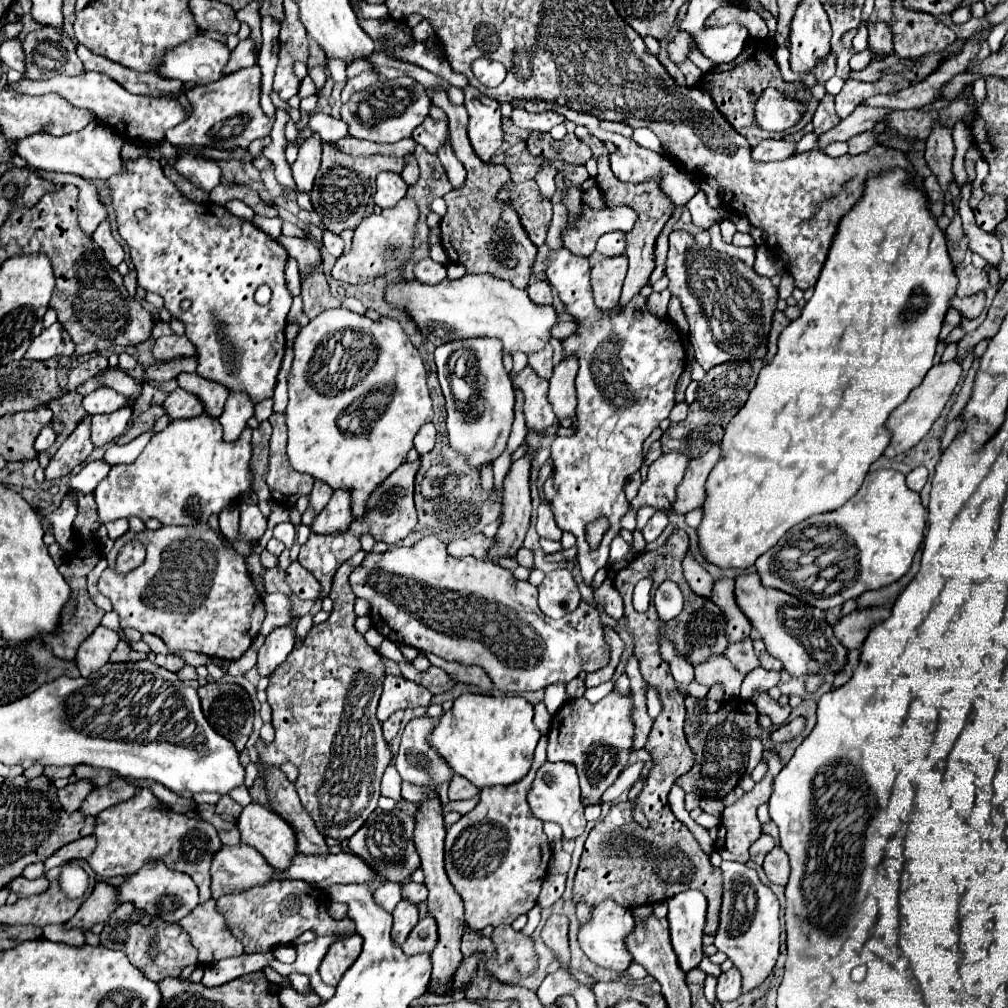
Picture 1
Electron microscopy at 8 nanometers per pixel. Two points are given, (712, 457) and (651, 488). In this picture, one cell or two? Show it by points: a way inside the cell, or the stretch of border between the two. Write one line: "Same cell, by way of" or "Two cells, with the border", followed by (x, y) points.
Two cells, with the border (671, 511), (672, 505), (675, 504), (677, 499), (677, 490), (679, 489), (680, 483), (684, 480), (684, 475), (689, 460)

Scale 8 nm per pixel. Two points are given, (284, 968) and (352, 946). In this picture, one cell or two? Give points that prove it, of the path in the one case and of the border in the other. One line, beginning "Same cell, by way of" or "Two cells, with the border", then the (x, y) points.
Two cells, with the border (335, 940), (330, 945), (326, 955), (324, 955), (319, 968), (322, 981), (328, 985), (335, 986)

